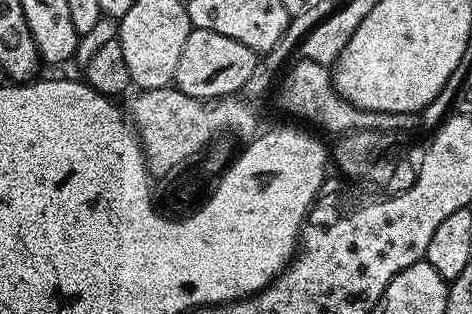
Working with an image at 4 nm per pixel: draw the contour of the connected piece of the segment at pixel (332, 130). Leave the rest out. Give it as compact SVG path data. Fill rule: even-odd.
M298 57L288 67L289 75L281 82L281 91L277 98L281 101L281 106L293 118L302 118L310 127L318 131L326 130L332 136L350 134L353 131L366 129L367 124L377 124L381 122L383 116L379 112L371 112L351 104L343 95L333 87L333 75L330 67L323 64L315 64L315 60L307 60ZM297 61L297 63L295 63ZM313 125L313 126L312 126ZM321 129L321 130L320 130Z

